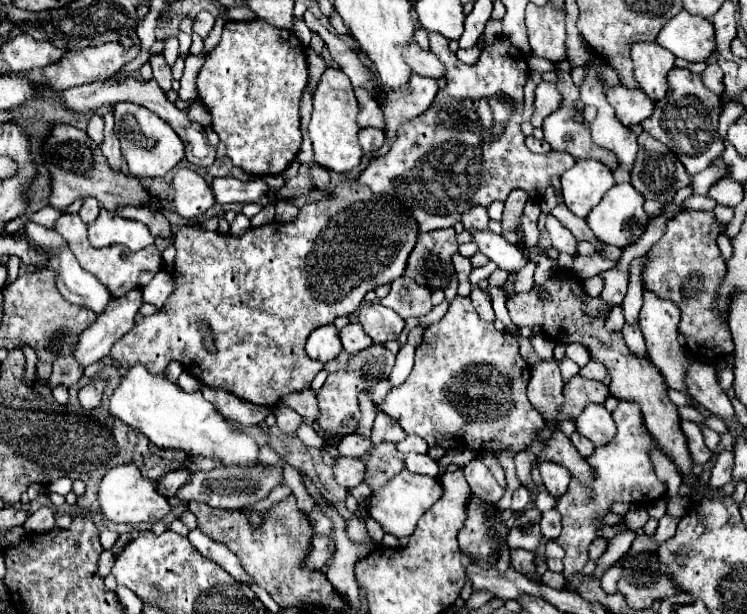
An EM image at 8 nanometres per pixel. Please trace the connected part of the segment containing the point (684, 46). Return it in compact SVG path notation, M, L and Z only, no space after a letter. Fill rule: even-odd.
M686 10L668 20L656 42L670 50L676 58L684 58L688 62L706 62L716 50L712 22L692 16Z

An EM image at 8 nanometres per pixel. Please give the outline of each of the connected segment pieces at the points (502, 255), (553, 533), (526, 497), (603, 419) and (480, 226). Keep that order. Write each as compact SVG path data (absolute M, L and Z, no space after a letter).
M490 230L470 232L470 234L478 250L486 254L492 262L496 262L498 268L506 272L520 272L528 264L528 260L522 256L522 250L514 244L508 244L500 234L494 234Z
M548 510L542 514L542 520L540 520L540 528L542 528L542 534L546 540L556 540L560 536L560 530L562 530L562 522L560 522L560 512L556 510Z
M520 486L512 496L512 510L524 510L528 502L530 502L530 492L524 486Z
M588 404L584 412L576 418L576 430L594 442L594 446L604 446L616 436L616 426L610 412L600 404Z
M472 206L472 210L464 212L462 216L462 224L466 230L486 230L488 228L488 212L486 208L480 206Z

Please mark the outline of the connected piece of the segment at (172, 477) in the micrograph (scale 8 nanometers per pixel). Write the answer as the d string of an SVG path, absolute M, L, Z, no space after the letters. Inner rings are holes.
M176 470L176 472L168 472L166 476L160 478L160 484L158 484L158 492L172 498L176 496L176 492L188 484L188 476L192 476L190 470Z

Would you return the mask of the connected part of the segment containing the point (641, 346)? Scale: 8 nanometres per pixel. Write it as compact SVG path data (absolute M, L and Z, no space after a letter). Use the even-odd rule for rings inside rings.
M624 324L624 328L622 328L622 334L624 334L624 340L626 340L626 346L634 352L634 354L638 354L638 356L646 356L646 344L644 344L644 338L642 338L642 332L640 332L640 328L634 324Z

